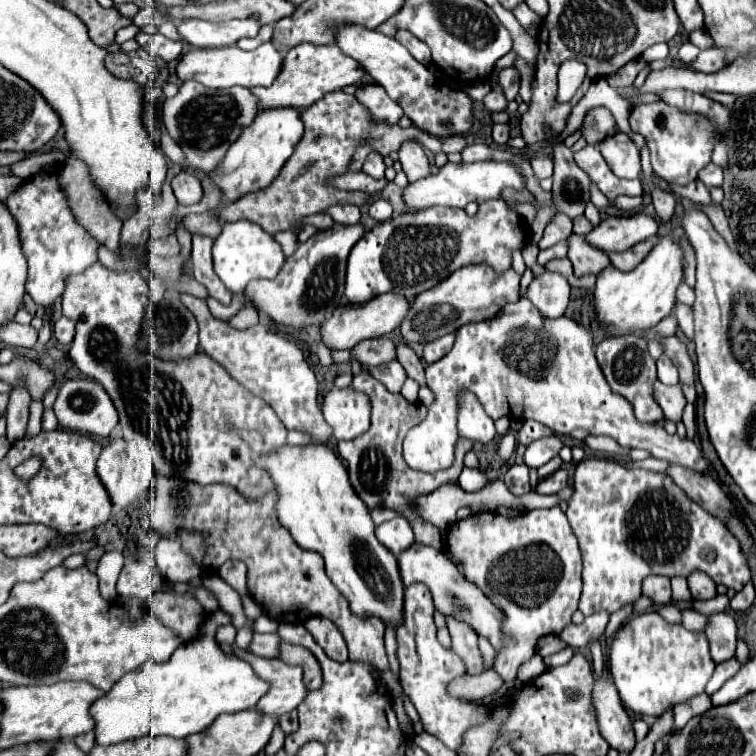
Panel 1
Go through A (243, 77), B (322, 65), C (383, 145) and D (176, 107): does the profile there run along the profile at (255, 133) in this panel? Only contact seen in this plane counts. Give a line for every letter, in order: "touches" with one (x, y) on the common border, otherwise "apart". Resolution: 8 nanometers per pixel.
A: apart
B: touches (281, 107)
C: touches (279, 170)
D: touches (233, 142)

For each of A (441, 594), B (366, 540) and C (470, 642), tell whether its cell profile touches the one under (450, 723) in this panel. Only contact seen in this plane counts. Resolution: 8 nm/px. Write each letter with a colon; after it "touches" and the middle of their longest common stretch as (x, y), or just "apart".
A: touches (427, 589)
B: touches (402, 610)
C: touches (460, 658)

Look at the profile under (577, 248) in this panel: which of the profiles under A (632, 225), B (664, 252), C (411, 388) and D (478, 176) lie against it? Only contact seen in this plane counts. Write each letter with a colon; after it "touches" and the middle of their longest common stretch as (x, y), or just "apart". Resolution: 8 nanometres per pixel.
A: touches (594, 245)
B: touches (603, 270)
C: apart
D: apart

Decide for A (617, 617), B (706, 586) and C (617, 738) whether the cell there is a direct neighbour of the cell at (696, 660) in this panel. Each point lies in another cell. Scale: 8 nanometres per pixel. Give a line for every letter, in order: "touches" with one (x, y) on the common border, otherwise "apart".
A: touches (621, 626)
B: apart
C: touches (619, 697)

